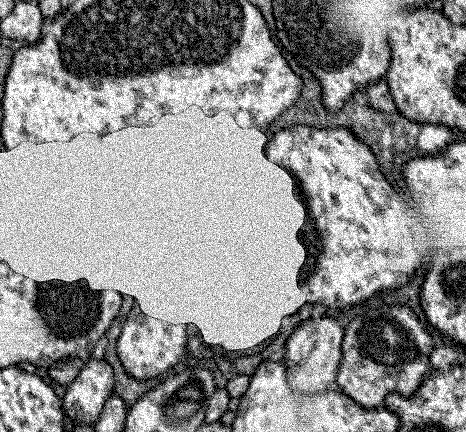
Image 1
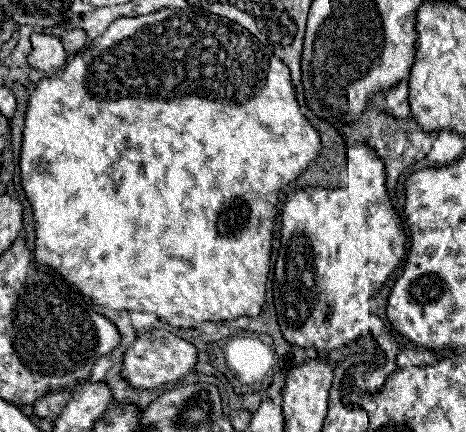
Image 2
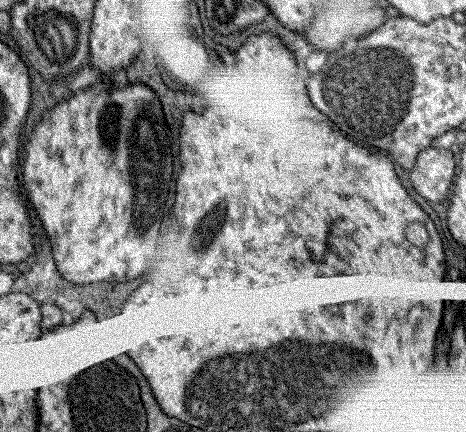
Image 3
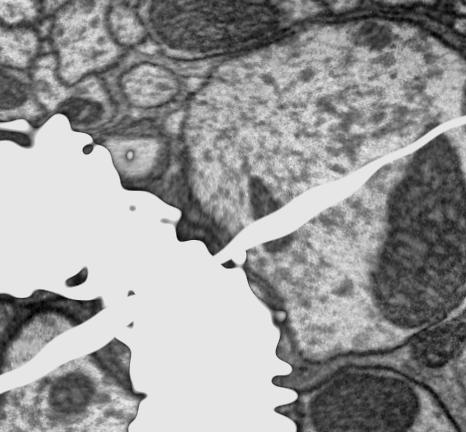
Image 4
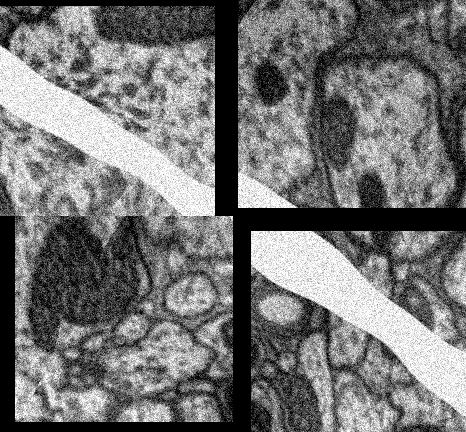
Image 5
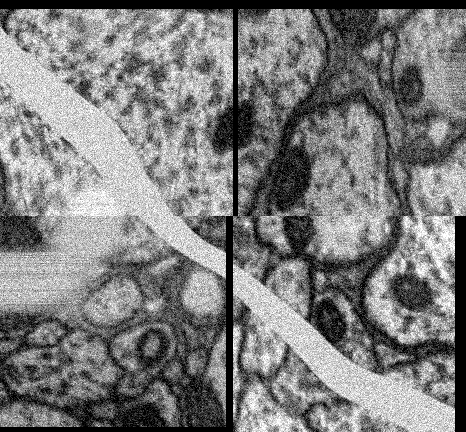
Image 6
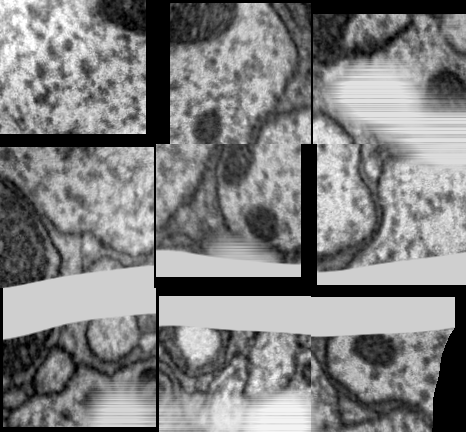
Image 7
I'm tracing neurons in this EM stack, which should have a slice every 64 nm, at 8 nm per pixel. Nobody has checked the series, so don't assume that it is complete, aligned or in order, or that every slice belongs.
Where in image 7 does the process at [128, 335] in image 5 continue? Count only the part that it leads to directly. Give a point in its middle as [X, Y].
[58, 370]

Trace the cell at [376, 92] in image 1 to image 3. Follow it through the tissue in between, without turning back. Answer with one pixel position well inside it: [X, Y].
[51, 318]

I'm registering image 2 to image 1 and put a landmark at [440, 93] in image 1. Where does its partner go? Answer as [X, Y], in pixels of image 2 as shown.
[457, 102]

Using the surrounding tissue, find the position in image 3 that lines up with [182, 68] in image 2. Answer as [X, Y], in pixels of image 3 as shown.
[283, 369]

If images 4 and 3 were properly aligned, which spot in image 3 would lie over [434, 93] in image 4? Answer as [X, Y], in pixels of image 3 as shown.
[387, 355]

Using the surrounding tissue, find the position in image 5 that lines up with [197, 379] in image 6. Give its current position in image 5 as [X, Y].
[293, 370]

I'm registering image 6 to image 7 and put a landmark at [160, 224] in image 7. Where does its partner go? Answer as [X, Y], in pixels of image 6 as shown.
[195, 224]

